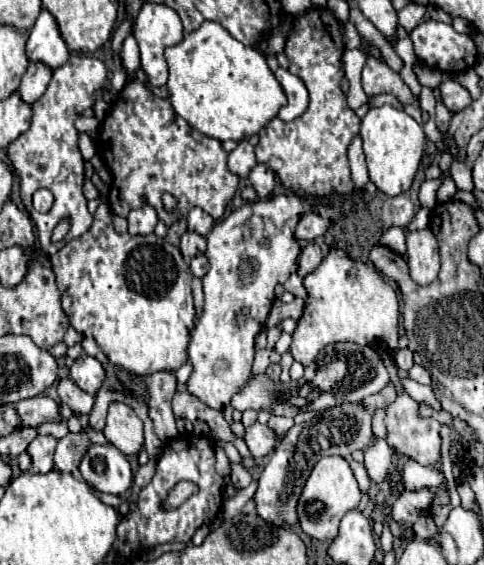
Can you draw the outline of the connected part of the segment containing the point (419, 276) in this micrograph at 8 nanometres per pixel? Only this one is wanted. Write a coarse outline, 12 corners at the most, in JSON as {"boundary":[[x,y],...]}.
{"boundary":[[431,229],[407,233],[411,279],[429,285],[439,273]]}

